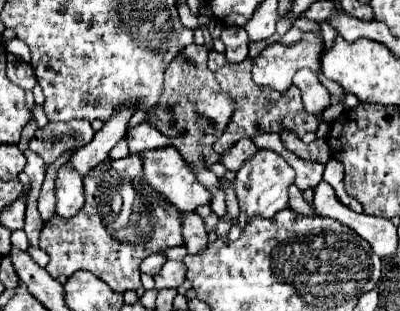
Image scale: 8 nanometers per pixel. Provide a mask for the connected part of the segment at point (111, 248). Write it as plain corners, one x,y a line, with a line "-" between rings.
128,155
124,159
106,159
84,177
84,207
70,219
52,215
40,233
40,249
50,255
46,271
52,277
70,277
78,269
90,271
110,285
116,293
138,289
140,263
152,253
162,253
184,243
181,211
146,185
142,177
142,159

